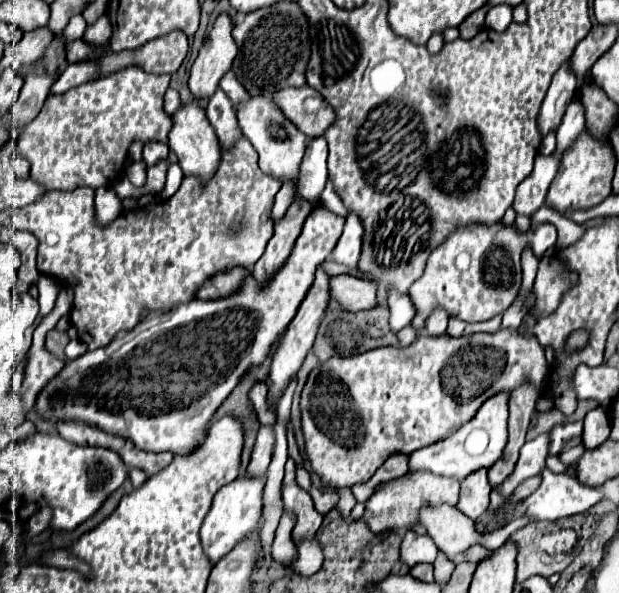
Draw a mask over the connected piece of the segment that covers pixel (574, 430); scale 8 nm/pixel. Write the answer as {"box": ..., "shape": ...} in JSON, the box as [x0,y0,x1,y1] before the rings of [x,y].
{"box":[549,422,583,454],"shape":[[[563,422],[563,424],[553,426],[549,430],[549,436],[551,436],[549,454],[559,454],[565,440],[569,440],[573,436],[581,436],[581,430],[583,430],[583,422]]]}

